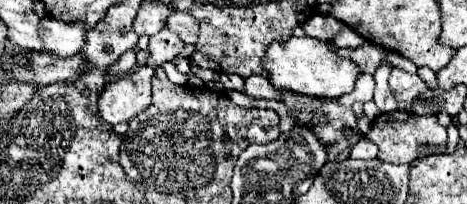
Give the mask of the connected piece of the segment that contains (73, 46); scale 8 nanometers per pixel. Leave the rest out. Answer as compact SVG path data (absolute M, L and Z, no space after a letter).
M46 16L42 20L40 38L44 38L44 46L48 46L46 52L58 54L58 56L76 54L76 52L80 52L80 46L86 44L86 24L84 22L60 22L60 20L54 20L54 18Z

